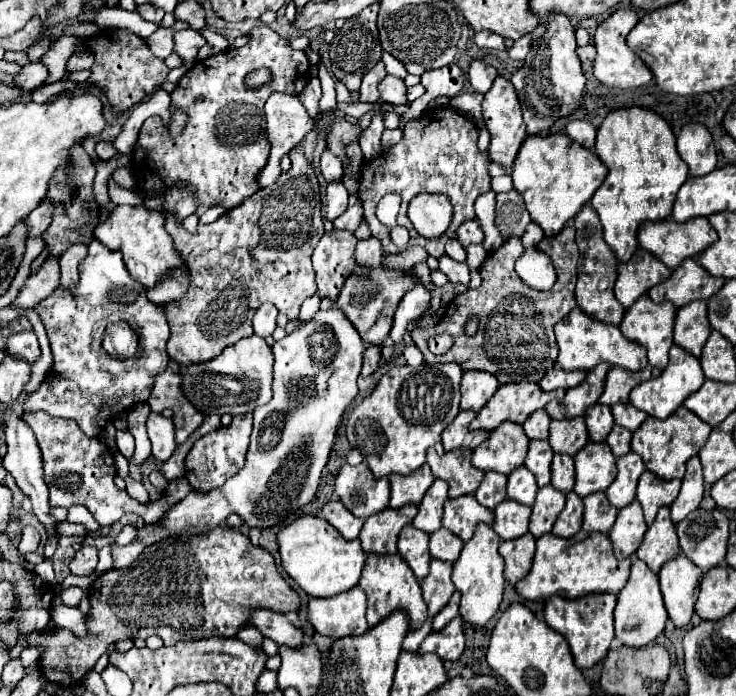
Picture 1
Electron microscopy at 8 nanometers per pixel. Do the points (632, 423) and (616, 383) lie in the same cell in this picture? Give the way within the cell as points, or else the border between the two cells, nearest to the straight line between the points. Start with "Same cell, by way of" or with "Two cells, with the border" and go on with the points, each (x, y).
Two cells, with the border (611, 407), (613, 405), (616, 405), (617, 403), (627, 404), (630, 402)

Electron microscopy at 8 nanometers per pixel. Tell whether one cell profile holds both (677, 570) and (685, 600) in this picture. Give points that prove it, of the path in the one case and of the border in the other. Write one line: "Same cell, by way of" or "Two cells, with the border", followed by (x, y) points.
Same cell, by way of (676, 584)

